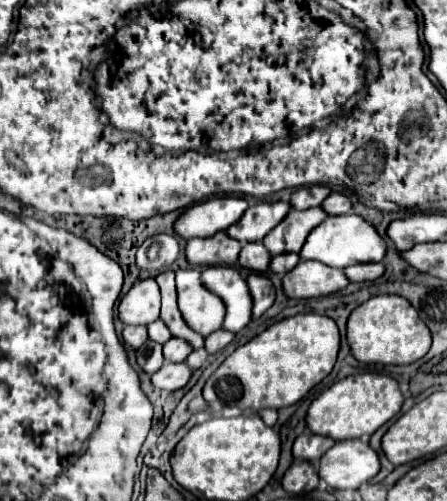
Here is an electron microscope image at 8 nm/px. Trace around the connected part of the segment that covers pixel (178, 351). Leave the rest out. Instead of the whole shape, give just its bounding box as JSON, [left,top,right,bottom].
[164,338,192,362]

